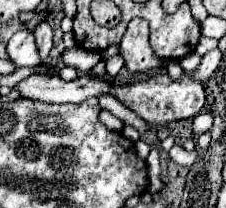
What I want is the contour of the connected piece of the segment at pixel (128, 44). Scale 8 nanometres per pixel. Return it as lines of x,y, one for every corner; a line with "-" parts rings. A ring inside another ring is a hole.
133,18
127,24
127,32
119,46
129,72
143,72
163,66
163,60
159,60
159,56
151,50
149,24
143,18

